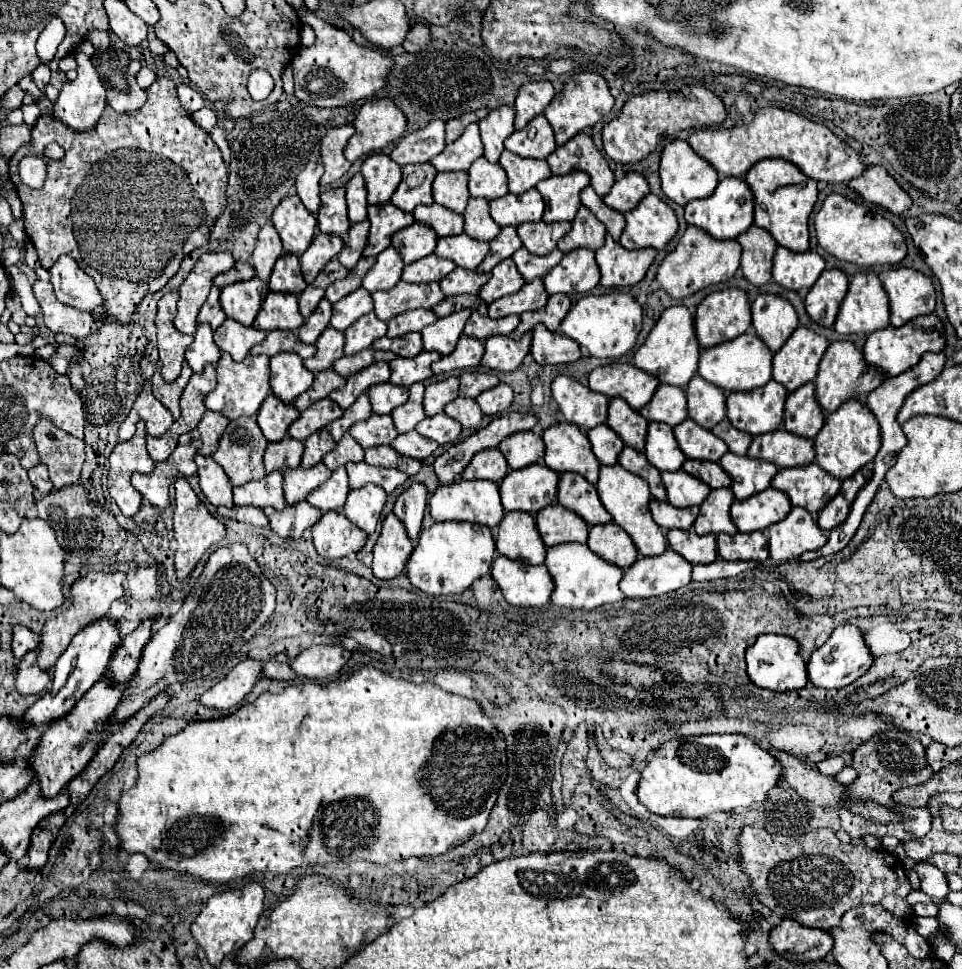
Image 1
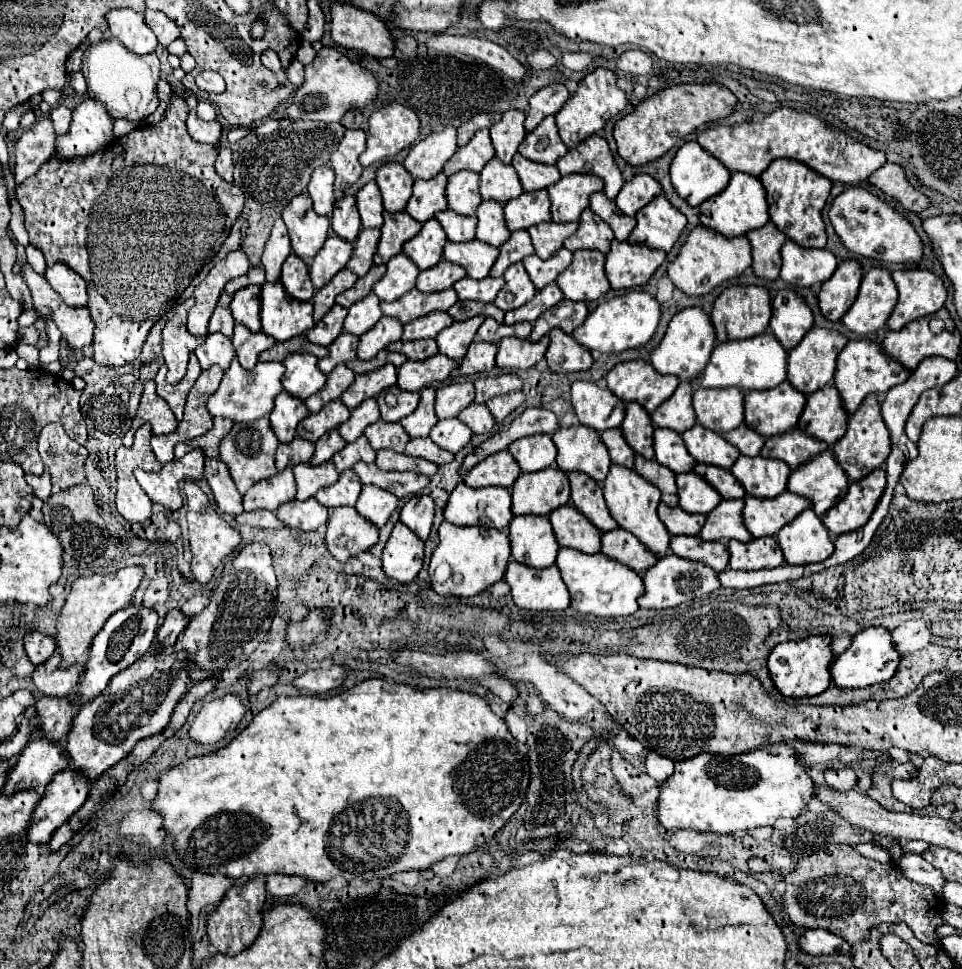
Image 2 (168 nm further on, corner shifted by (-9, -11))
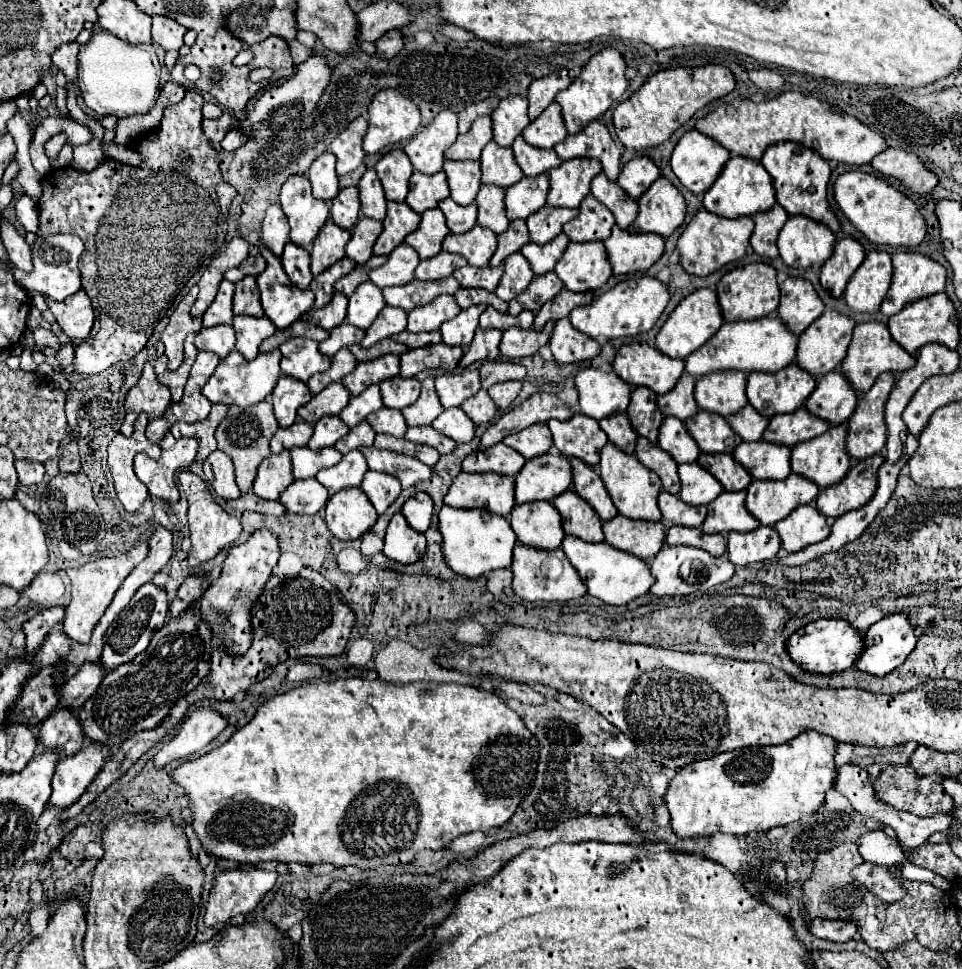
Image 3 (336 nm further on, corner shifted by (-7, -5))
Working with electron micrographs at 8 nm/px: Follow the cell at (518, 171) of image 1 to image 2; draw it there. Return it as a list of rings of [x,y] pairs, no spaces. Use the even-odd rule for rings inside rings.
[[[522,154],[514,156],[512,166],[516,168],[516,172],[520,176],[520,182],[522,182],[522,186],[524,186],[526,192],[548,188],[550,184],[554,184],[554,182],[560,180],[560,172],[558,172],[556,166],[532,162],[532,160],[524,158]]]

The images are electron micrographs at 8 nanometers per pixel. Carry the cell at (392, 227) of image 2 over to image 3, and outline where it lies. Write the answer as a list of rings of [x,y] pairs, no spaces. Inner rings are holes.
[[[388,202],[388,214],[384,218],[384,230],[374,244],[374,254],[390,254],[404,238],[414,232],[420,224],[420,214],[416,214],[406,202]]]

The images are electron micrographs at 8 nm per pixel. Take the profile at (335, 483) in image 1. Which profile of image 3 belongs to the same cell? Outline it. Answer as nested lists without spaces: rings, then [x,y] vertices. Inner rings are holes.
[[[352,450],[340,460],[340,464],[336,464],[332,468],[326,468],[326,470],[320,470],[316,474],[316,480],[322,486],[326,486],[330,494],[336,494],[344,488],[360,486],[366,470],[368,470],[368,466],[366,466],[366,460],[360,454],[360,450]]]

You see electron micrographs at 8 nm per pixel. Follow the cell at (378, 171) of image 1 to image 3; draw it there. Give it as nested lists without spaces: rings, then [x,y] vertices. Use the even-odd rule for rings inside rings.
[[[392,150],[384,154],[374,168],[384,186],[386,200],[404,202],[408,194],[408,178],[412,176],[412,164],[408,156],[402,150]]]

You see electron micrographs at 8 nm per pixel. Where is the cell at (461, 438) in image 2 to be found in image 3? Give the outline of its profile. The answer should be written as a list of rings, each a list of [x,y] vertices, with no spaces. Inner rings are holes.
[[[460,408],[444,410],[432,422],[432,428],[442,432],[444,436],[452,438],[458,444],[466,444],[466,442],[470,442],[474,438],[474,422]]]

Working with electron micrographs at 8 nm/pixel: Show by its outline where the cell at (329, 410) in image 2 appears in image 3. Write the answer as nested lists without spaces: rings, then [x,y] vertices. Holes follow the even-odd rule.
[[[332,382],[326,386],[324,392],[320,392],[316,398],[312,398],[306,406],[302,406],[298,410],[298,416],[308,422],[314,424],[324,416],[336,416],[340,414],[340,410],[350,402],[350,394],[348,390],[340,384],[340,382]]]

